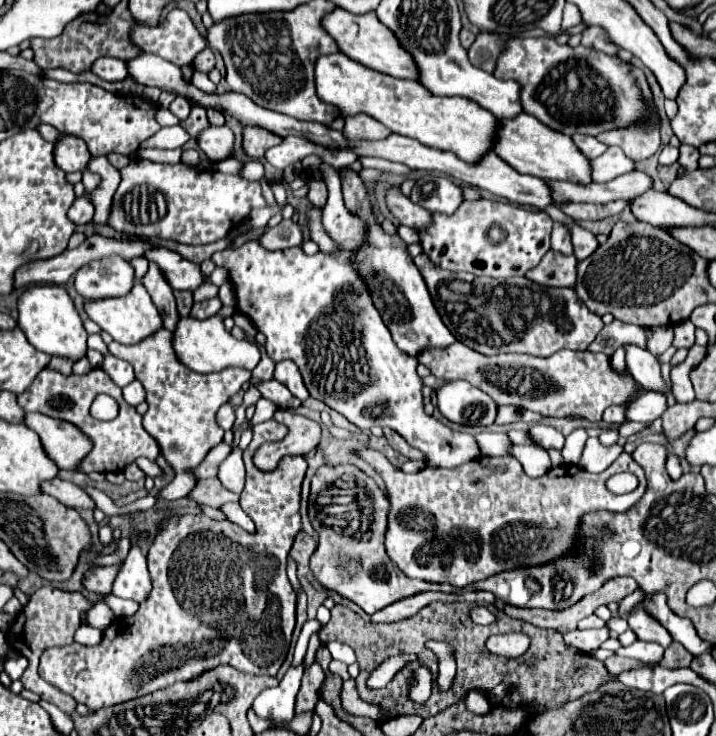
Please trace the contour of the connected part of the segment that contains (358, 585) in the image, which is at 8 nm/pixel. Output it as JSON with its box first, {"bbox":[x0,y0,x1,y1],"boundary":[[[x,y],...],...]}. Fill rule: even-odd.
{"bbox":[309,465,457,615],"boundary":[[[345,465],[345,467],[320,467],[315,473],[313,481],[311,481],[309,500],[316,500],[317,496],[325,491],[330,483],[343,478],[344,475],[351,475],[351,477],[355,477],[355,481],[363,481],[365,483],[367,495],[369,495],[371,505],[373,505],[373,525],[369,527],[371,529],[371,537],[369,539],[353,539],[353,537],[341,537],[341,535],[333,533],[333,531],[321,531],[323,525],[321,525],[321,521],[317,517],[317,507],[310,502],[309,517],[311,517],[315,529],[317,529],[319,537],[321,537],[315,553],[311,555],[311,575],[315,577],[315,581],[321,587],[325,587],[327,591],[339,593],[347,601],[353,601],[367,615],[373,615],[375,611],[379,611],[379,609],[383,609],[383,607],[387,607],[387,605],[391,605],[391,603],[395,603],[399,599],[405,599],[405,597],[411,597],[411,595],[423,591],[456,592],[457,589],[447,583],[431,583],[405,577],[395,567],[395,563],[391,563],[391,559],[387,557],[385,547],[383,547],[387,531],[387,509],[389,509],[387,497],[383,495],[383,489],[379,489],[375,485],[373,479],[369,479],[363,473],[359,473],[355,467],[349,467],[349,465]],[[363,547],[365,547],[365,551],[363,551]]]}

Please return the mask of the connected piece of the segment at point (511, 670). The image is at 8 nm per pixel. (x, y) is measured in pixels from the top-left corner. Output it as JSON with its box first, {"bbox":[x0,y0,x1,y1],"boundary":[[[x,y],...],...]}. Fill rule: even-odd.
{"bbox":[319,601,609,720],"boundary":[[[439,601],[429,603],[417,615],[401,619],[397,623],[371,623],[371,621],[361,619],[351,609],[335,605],[331,609],[331,621],[319,633],[319,637],[321,637],[321,643],[335,639],[335,641],[349,645],[355,651],[357,663],[359,663],[359,677],[355,679],[358,693],[369,703],[383,705],[381,711],[385,715],[392,715],[385,716],[387,720],[406,715],[406,705],[408,705],[406,703],[410,700],[403,700],[403,691],[409,691],[407,678],[417,665],[427,665],[433,671],[433,675],[437,675],[437,657],[433,655],[433,651],[429,651],[425,647],[425,643],[431,639],[433,641],[445,639],[455,647],[457,675],[453,679],[453,685],[467,685],[467,689],[491,689],[491,687],[499,685],[499,681],[505,679],[509,685],[517,687],[517,691],[523,695],[523,699],[527,703],[529,713],[533,713],[533,715],[555,709],[565,701],[579,699],[581,695],[595,691],[599,685],[603,685],[609,679],[609,673],[601,661],[565,645],[559,631],[541,629],[531,623],[511,619],[505,613],[499,613],[499,621],[493,625],[487,625],[487,627],[475,625],[469,617],[469,607],[465,607],[465,603],[439,603]],[[509,631],[523,631],[531,637],[531,645],[525,655],[521,655],[519,659],[507,659],[501,655],[493,655],[485,649],[485,641],[491,635],[509,633]],[[397,653],[415,653],[417,661],[409,663],[403,671],[399,671],[389,687],[377,690],[369,689],[367,687],[369,673],[383,659],[387,659],[389,655],[397,655]],[[533,703],[539,703],[539,705],[535,707]]]}

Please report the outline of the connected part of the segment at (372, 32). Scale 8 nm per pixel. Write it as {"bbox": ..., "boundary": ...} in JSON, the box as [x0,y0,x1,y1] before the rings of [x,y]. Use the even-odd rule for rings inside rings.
{"bbox":[321,7,417,79],"boundary":[[[335,7],[327,15],[323,15],[321,27],[335,39],[339,51],[343,55],[347,55],[349,59],[353,59],[353,61],[357,61],[357,63],[361,63],[373,71],[391,75],[391,77],[417,79],[417,67],[415,67],[411,55],[399,45],[397,37],[377,19],[375,13],[355,15],[355,13],[349,13],[349,11]]]}

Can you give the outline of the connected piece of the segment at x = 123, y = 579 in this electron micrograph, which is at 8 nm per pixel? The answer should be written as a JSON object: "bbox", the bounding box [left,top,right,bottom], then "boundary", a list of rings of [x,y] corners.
{"bbox":[113,543,151,603],"boundary":[[[131,543],[129,555],[123,561],[123,567],[113,583],[113,595],[121,599],[133,599],[141,603],[151,591],[151,579],[147,571],[147,559],[139,545]]]}

